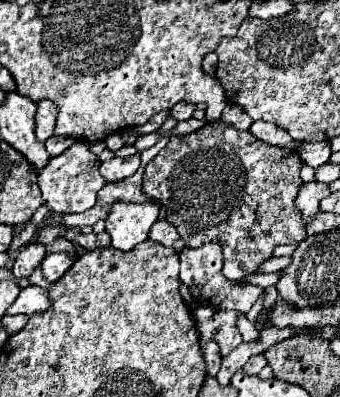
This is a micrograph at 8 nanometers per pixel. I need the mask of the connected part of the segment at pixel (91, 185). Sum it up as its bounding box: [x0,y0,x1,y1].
[38,142,106,214]

